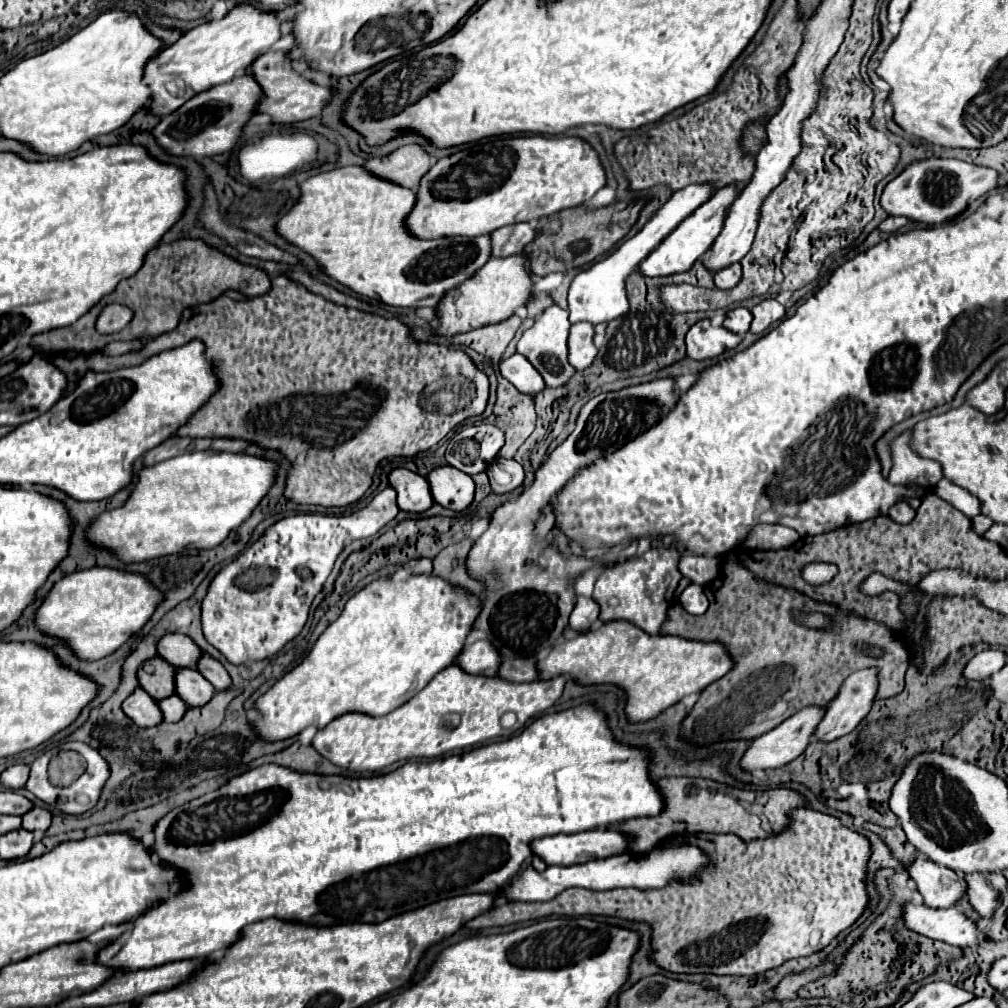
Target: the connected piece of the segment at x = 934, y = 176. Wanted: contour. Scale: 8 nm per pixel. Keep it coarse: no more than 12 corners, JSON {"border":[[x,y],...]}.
{"border":[[962,160],[910,164],[882,208],[944,224],[998,186],[998,172]]}

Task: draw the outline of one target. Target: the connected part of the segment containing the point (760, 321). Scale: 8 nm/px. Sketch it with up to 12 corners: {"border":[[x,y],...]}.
{"border":[[774,298],[752,310],[750,332],[760,334],[784,316],[784,306]]}

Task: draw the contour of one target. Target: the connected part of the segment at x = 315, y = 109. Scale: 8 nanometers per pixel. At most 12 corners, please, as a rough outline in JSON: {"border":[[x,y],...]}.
{"border":[[284,52],[250,64],[274,124],[318,116],[332,96],[294,72]]}

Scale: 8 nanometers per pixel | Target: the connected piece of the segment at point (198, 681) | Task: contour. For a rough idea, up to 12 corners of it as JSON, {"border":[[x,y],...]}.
{"border":[[192,668],[174,674],[176,696],[188,706],[204,706],[212,684]]}

